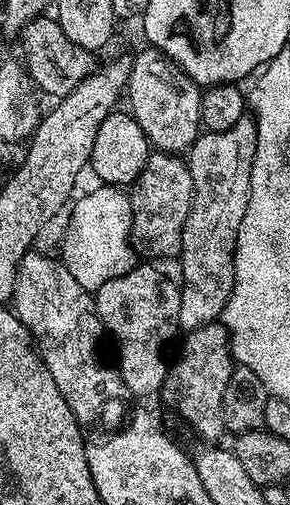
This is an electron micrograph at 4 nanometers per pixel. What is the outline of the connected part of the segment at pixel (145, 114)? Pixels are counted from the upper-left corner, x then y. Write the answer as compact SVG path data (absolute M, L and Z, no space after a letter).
M147 46L137 56L133 56L130 65L130 82L128 84L128 99L130 95L129 114L144 129L151 148L154 151L167 153L186 153L190 146L198 140L202 122L200 121L200 101L203 88L180 69L178 63L173 63L166 54L155 47Z

